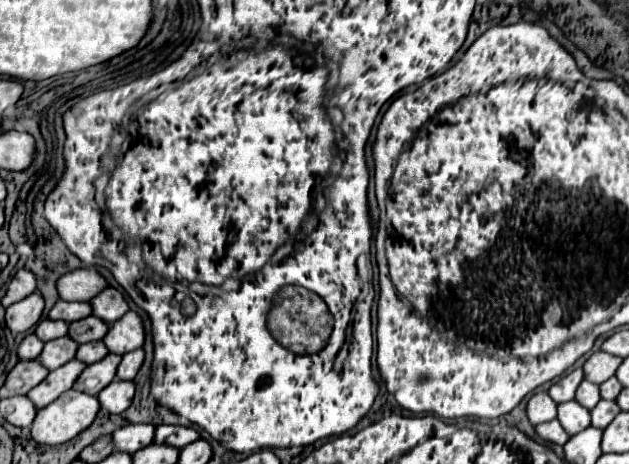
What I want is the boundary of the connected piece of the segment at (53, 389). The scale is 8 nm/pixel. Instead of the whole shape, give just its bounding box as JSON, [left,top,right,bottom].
[26,359,86,409]

